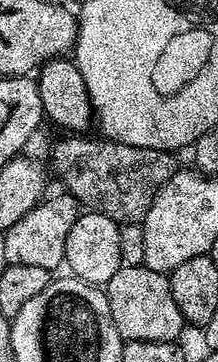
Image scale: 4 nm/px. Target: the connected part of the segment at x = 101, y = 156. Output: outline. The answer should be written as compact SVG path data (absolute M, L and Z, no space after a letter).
M68 135L65 141L56 141L49 151L48 157L52 160L52 169L61 181L63 188L76 201L79 201L85 210L106 215L117 223L140 223L150 211L154 199L161 187L172 178L176 172L177 162L172 162L173 154L159 149L143 149L137 145L123 143L108 143L101 149L96 149L90 141L82 141L81 136Z

